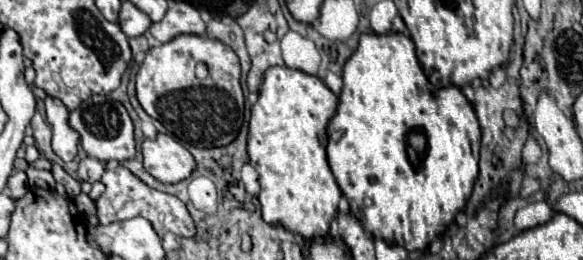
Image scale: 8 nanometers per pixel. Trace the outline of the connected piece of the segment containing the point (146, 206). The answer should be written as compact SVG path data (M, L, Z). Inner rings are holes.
M118 165L116 169L110 169L102 175L102 183L106 185L104 193L100 195L100 199L96 201L98 207L98 219L102 225L108 225L112 221L124 221L124 219L132 219L132 217L144 217L152 223L154 231L162 237L164 233L174 233L178 237L192 237L194 235L194 221L186 209L186 205L168 193L156 191L152 187L148 187L146 183L142 183L136 175L132 175L126 167Z

